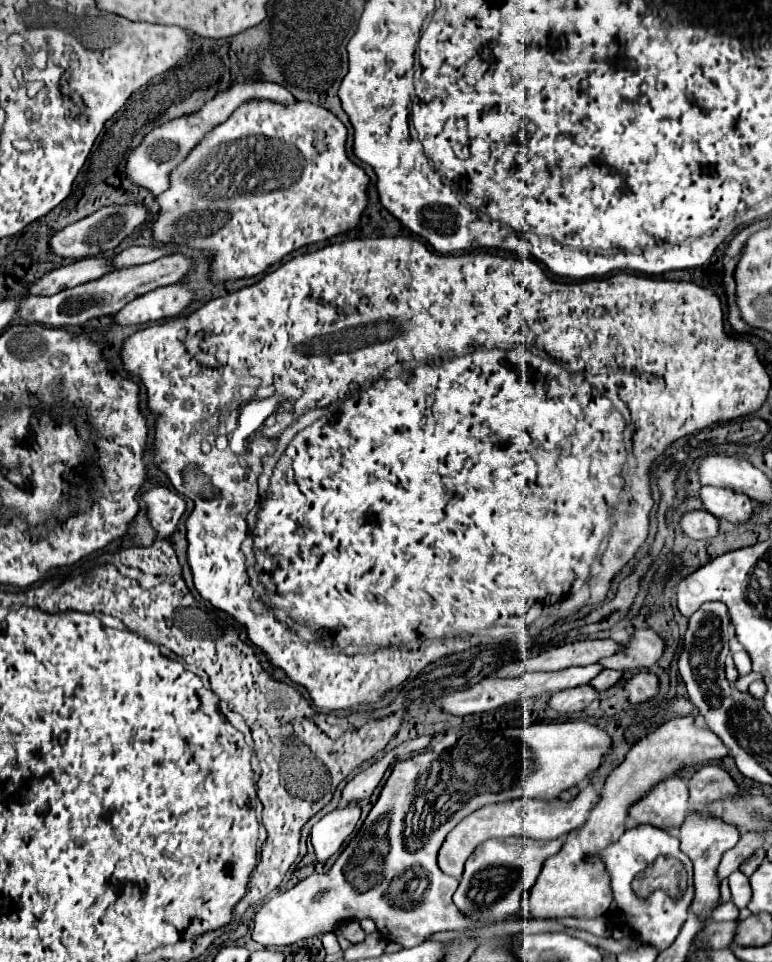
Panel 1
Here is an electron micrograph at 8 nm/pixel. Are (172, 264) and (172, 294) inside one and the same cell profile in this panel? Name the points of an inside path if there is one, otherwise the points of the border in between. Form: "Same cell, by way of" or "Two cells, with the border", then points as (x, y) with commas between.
Two cells, with the border (134, 301), (137, 297), (142, 297), (145, 293), (149, 293), (149, 291), (154, 291), (159, 287), (166, 287), (167, 285), (174, 285), (181, 281)

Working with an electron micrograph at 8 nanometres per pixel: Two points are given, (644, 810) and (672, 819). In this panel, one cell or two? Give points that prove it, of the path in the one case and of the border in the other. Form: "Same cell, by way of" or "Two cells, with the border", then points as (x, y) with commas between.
Same cell, by way of (657, 806)

